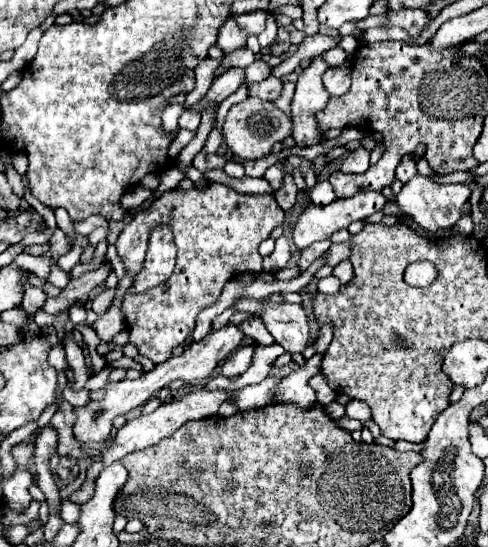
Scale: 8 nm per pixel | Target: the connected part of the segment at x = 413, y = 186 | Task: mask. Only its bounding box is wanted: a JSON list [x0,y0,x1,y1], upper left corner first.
[396,174,470,232]

